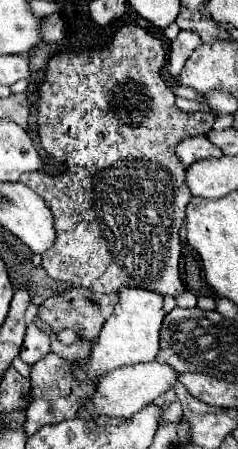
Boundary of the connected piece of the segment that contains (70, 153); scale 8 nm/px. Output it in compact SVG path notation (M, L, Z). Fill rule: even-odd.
M127 24L121 26L111 42L109 48L99 48L99 50L83 50L83 52L61 52L55 54L49 64L47 64L47 80L39 90L39 138L43 150L67 164L67 172L61 176L49 176L49 174L25 174L21 180L33 188L37 194L45 198L49 208L53 210L55 216L55 230L57 230L57 240L49 252L43 254L43 268L45 272L61 282L69 282L75 286L89 288L93 292L115 293L121 284L141 284L141 288L153 288L155 292L161 292L163 296L179 296L185 288L179 278L179 256L181 256L181 240L179 240L179 228L185 218L185 206L189 204L191 196L189 190L185 188L185 168L175 156L175 144L179 144L183 138L197 136L197 134L207 134L213 128L213 114L211 112L183 112L175 106L175 96L161 78L161 68L165 64L165 50L161 46L161 40L151 36L145 28L137 24Z

